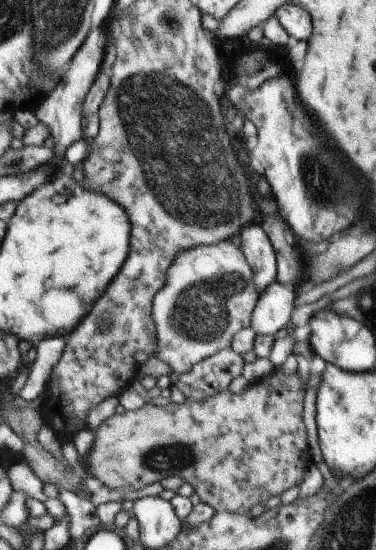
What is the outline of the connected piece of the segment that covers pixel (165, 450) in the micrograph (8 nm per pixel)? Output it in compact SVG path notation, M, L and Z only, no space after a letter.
M275 371L271 375L271 379L261 381L260 383L249 384L245 390L240 393L231 393L230 391L221 391L212 397L205 397L205 400L194 401L193 399L186 399L183 403L170 403L164 407L153 406L150 402L139 409L138 411L126 411L125 413L113 414L107 418L95 431L96 441L93 445L93 451L89 453L89 459L85 460L86 470L91 475L99 480L101 484L111 490L129 493L137 489L143 489L147 485L155 482L161 482L167 477L177 476L181 477L185 483L193 486L195 493L199 496L200 501L209 503L216 512L233 512L247 514L251 511L251 507L259 503L266 503L270 497L283 495L293 486L301 485L304 481L305 475L310 468L310 452L309 445L307 445L307 431L303 423L303 399L307 390L307 381L305 385L303 381L295 375L284 375L282 371Z

